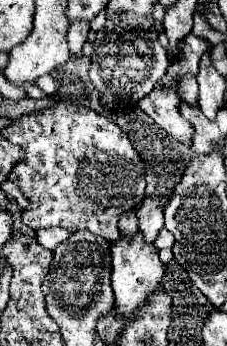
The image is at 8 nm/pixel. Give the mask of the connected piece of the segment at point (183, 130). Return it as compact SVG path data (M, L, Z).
M170 112L170 114L152 114L152 120L164 128L172 138L184 142L186 146L190 146L190 138L192 138L192 130L190 124L182 118L182 114Z

